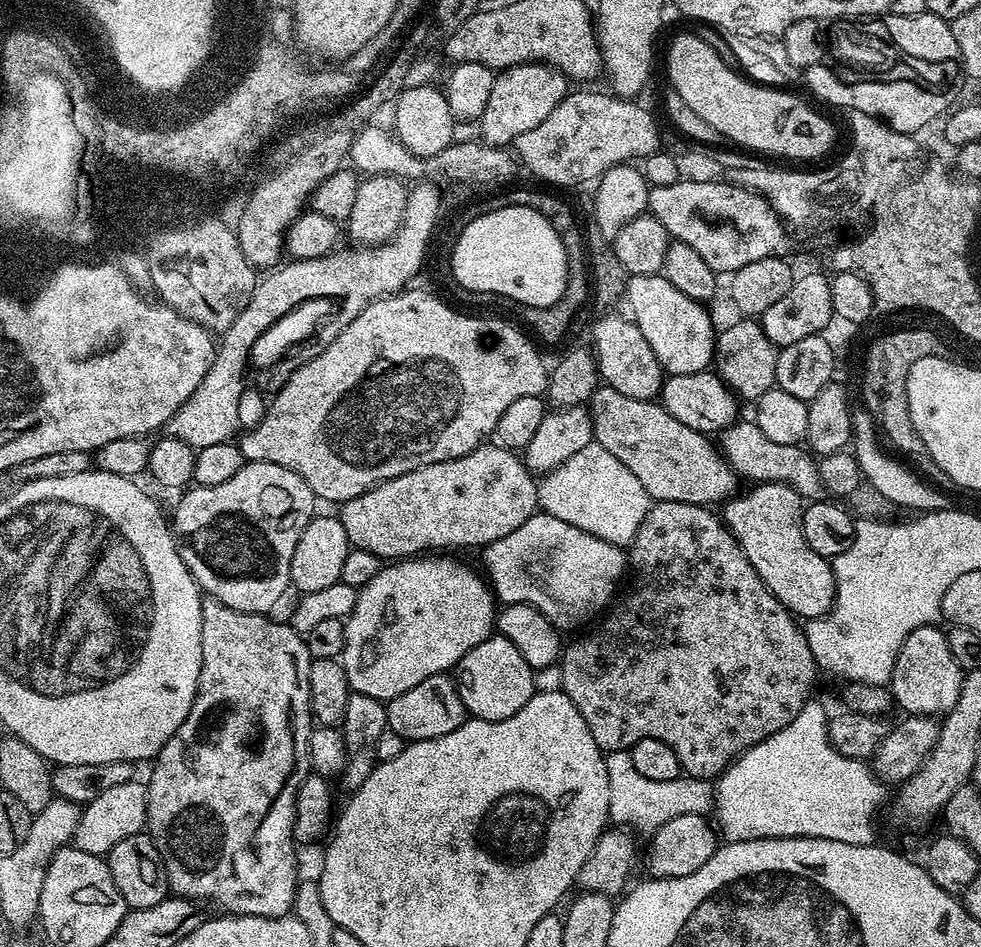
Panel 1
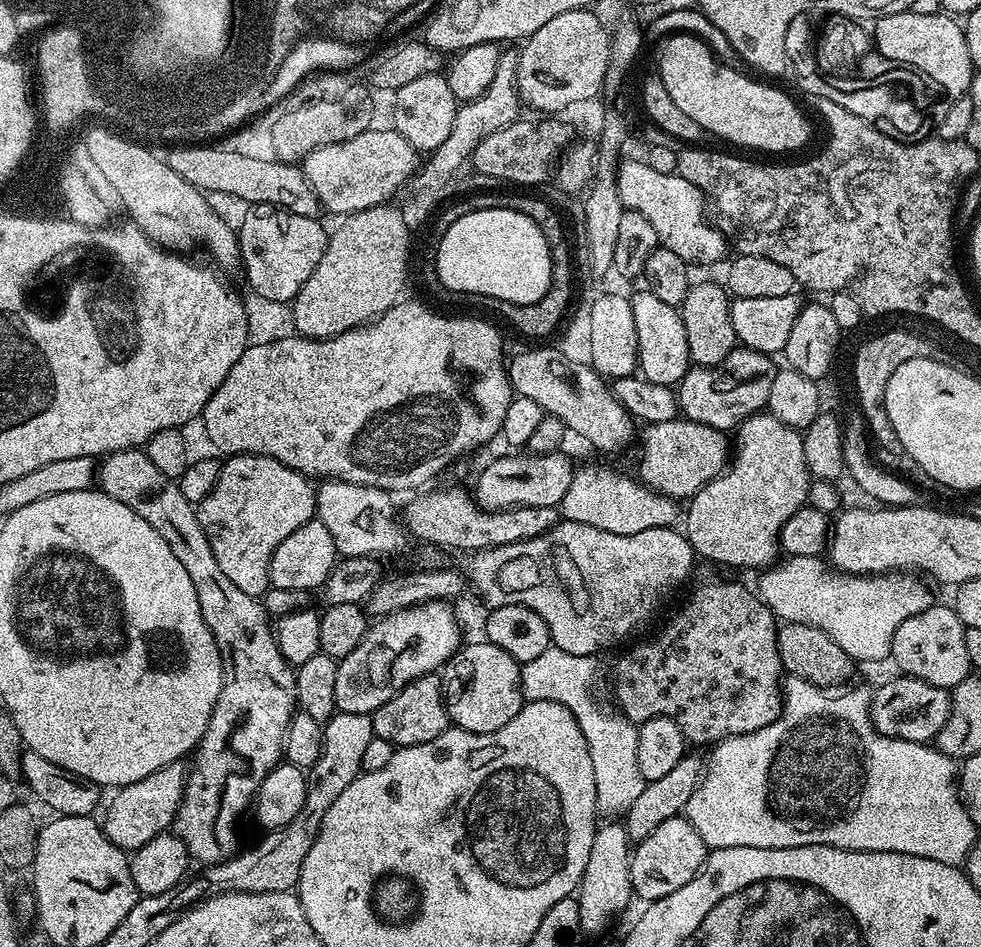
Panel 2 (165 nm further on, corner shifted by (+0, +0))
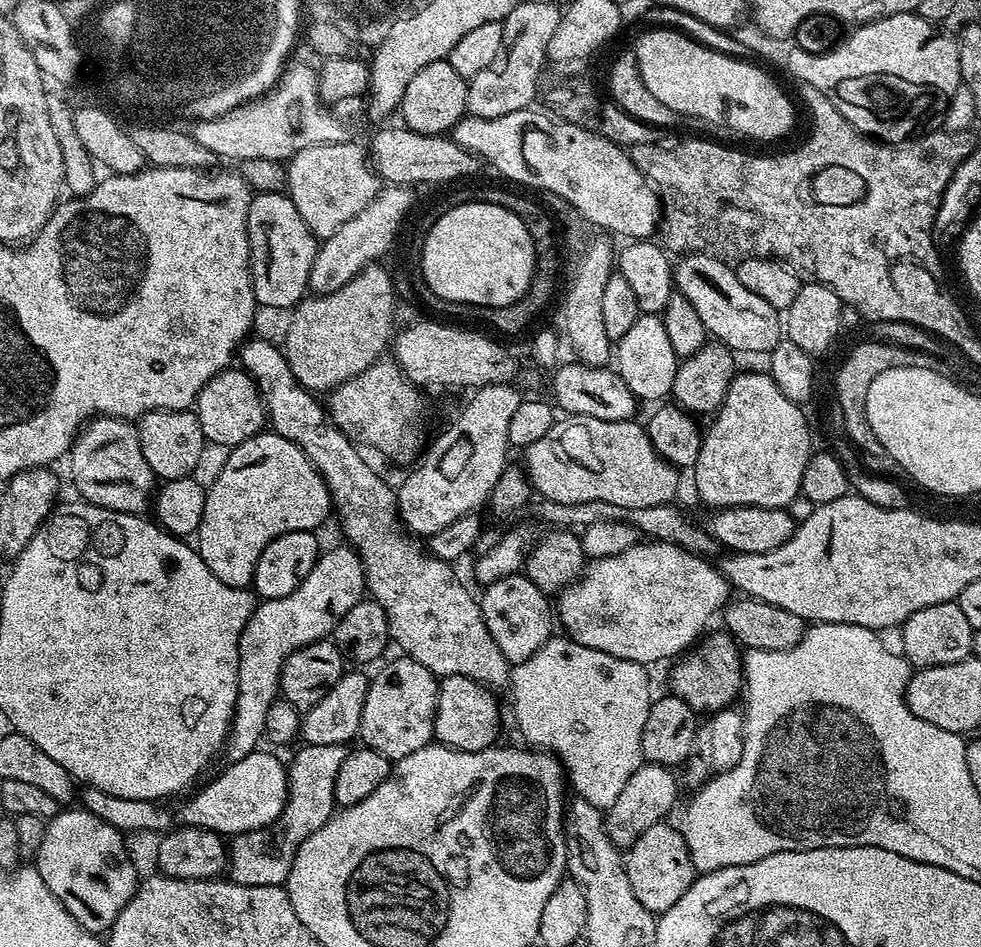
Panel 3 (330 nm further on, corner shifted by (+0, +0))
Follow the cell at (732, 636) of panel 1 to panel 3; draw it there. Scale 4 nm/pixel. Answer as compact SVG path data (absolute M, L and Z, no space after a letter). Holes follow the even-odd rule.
M719 630L713 636L705 635L695 651L677 659L672 666L671 695L682 698L682 702L690 705L697 714L711 714L733 707L737 703L736 695L739 692L741 695L744 688L744 661L741 649L736 640L724 630Z

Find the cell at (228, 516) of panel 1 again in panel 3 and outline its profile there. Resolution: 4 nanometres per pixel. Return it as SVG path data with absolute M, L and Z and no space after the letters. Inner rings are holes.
M262 430L246 442L235 445L224 460L220 473L207 485L204 493L204 509L200 529L194 533L194 544L202 562L210 566L210 574L218 578L230 590L244 590L251 585L258 558L262 550L282 534L310 532L319 529L319 524L333 511L332 496L318 470L302 454L294 442L282 438L277 432Z

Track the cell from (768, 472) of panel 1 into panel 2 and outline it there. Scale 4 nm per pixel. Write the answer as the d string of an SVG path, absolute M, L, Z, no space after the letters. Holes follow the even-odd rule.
M677 418L670 422L649 424L643 430L645 432L641 436L639 433L638 436L638 444L640 440L638 479L647 488L653 488L655 492L661 492L663 496L668 496L671 500L687 501L694 494L698 494L698 490L702 490L702 486L706 486L714 477L720 475L730 463L729 437L723 432L714 430L714 426L706 426L702 422Z

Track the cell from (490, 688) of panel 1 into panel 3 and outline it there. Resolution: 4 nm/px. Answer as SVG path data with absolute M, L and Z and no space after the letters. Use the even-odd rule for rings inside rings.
M446 676L439 681L436 694L436 731L435 739L448 748L457 748L463 752L477 752L491 748L497 743L496 735L500 732L500 708L491 691L465 676Z

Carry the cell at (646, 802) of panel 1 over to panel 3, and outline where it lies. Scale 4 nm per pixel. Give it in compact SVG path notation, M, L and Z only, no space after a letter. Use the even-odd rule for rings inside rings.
M556 634L551 640L548 640L538 651L526 658L526 662L513 664L510 668L510 693L512 692L512 712L516 715L515 727L524 735L525 741L533 749L547 750L560 761L565 773L567 783L570 785L579 799L590 802L590 806L606 810L614 806L614 801L618 799L618 793L624 789L630 774L638 770L644 760L642 754L642 726L646 726L646 714L650 714L650 706L654 699L654 691L648 685L649 669L642 664L626 662L622 658L614 658L614 654L602 654L602 650L594 650L590 646L582 646L578 642L569 640L567 635Z

